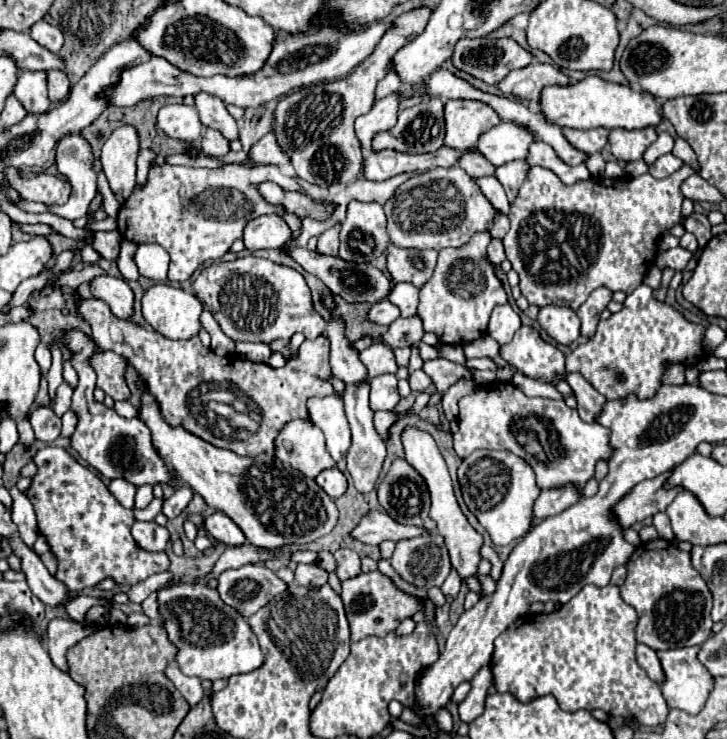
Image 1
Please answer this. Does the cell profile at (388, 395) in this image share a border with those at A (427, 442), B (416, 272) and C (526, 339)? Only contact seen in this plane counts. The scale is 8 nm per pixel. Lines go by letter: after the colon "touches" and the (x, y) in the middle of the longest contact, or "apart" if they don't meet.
A: apart
B: apart
C: apart

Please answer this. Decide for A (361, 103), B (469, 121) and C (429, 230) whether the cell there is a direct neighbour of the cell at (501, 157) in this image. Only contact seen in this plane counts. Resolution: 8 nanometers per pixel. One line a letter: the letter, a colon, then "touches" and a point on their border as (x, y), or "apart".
A: apart
B: touches (486, 131)
C: apart

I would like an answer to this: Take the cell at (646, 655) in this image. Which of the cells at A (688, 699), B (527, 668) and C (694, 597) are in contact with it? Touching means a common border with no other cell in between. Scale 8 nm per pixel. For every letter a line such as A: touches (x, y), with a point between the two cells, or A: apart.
A: touches (660, 665)
B: touches (643, 667)
C: touches (647, 645)

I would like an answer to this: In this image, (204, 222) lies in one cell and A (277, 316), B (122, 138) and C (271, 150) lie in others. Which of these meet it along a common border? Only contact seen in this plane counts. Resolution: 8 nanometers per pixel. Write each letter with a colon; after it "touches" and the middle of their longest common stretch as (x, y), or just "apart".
A: touches (202, 266)
B: touches (129, 195)
C: touches (269, 164)

